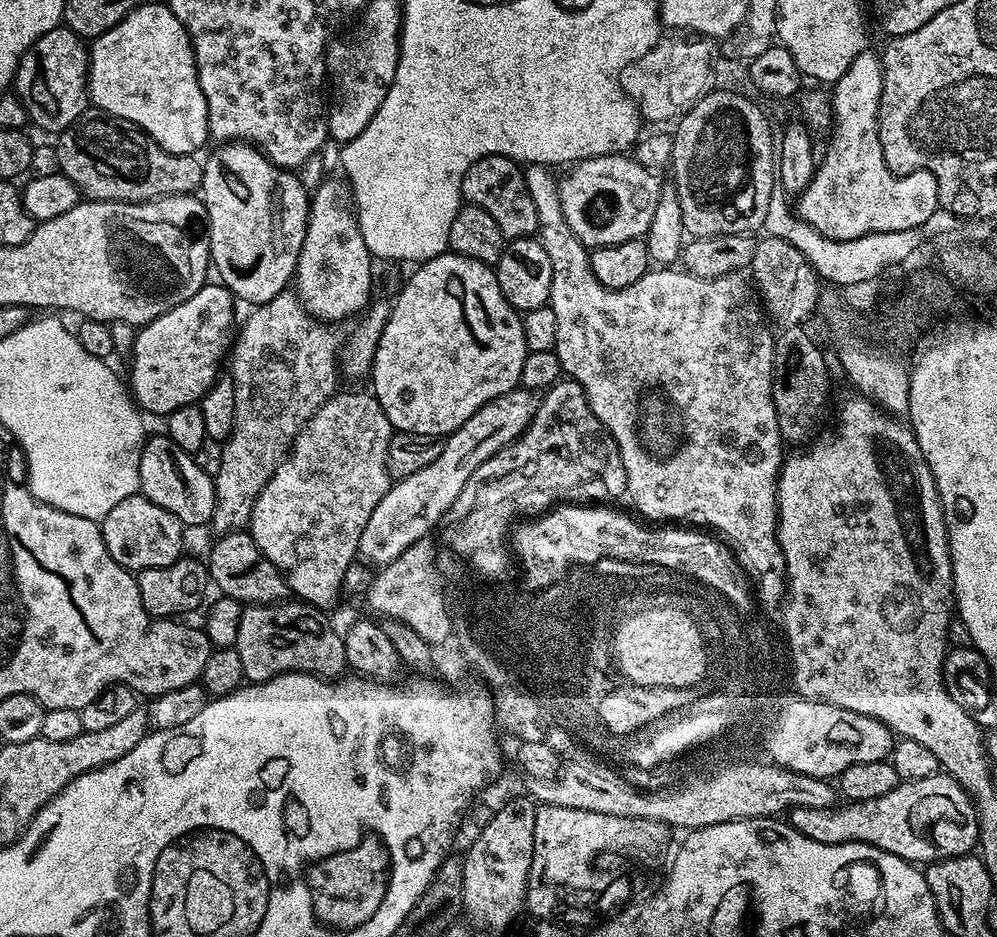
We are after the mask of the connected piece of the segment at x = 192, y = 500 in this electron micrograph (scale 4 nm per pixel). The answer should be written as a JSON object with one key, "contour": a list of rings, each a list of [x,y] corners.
{"contour":[[[166,434],[149,435],[145,439],[138,474],[143,496],[162,506],[162,510],[170,510],[170,514],[174,514],[174,518],[178,518],[181,524],[207,525],[211,521],[216,505],[216,485],[213,477],[199,468],[193,453],[182,450],[182,446],[174,446],[174,442]]]}

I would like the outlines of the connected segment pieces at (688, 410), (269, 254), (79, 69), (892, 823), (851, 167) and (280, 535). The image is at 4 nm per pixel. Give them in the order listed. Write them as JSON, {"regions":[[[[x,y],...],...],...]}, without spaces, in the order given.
{"regions":[[[[530,164],[523,169],[524,173],[524,185],[528,188],[530,198],[534,202],[536,207],[536,213],[538,214],[538,222],[540,227],[538,229],[538,239],[540,245],[546,250],[546,254],[550,258],[550,270],[552,271],[552,281],[550,282],[550,298],[548,304],[554,310],[554,315],[558,321],[558,338],[556,339],[556,347],[554,349],[558,362],[560,363],[561,373],[565,377],[577,380],[580,383],[580,389],[586,394],[588,399],[588,405],[590,410],[596,415],[596,417],[602,422],[602,426],[606,431],[612,435],[614,442],[618,446],[620,451],[620,457],[622,458],[622,466],[626,470],[626,482],[628,483],[628,490],[626,493],[627,499],[632,499],[632,504],[641,512],[641,517],[649,516],[652,522],[684,522],[680,520],[689,520],[687,522],[692,526],[700,526],[698,524],[705,520],[712,528],[717,528],[721,532],[719,535],[723,537],[725,541],[734,549],[736,559],[739,560],[741,567],[744,570],[744,575],[754,585],[755,591],[760,591],[764,596],[780,596],[783,597],[786,592],[786,573],[784,571],[784,555],[782,554],[782,546],[778,542],[776,537],[776,519],[778,518],[778,510],[776,509],[776,479],[780,476],[780,468],[784,465],[786,459],[786,451],[784,452],[785,445],[782,443],[782,437],[780,434],[780,427],[778,426],[778,418],[776,417],[776,411],[774,410],[774,398],[772,397],[772,351],[776,345],[774,339],[774,332],[768,329],[770,327],[769,321],[766,319],[766,313],[761,305],[761,301],[758,299],[757,293],[754,291],[753,285],[750,283],[747,275],[731,272],[730,274],[722,274],[722,278],[694,278],[688,272],[683,270],[673,270],[668,266],[660,266],[655,270],[646,271],[633,285],[626,286],[624,289],[610,289],[607,288],[595,277],[594,270],[591,269],[591,262],[589,260],[589,249],[585,248],[584,243],[579,240],[574,234],[574,230],[570,230],[570,222],[566,222],[566,214],[562,214],[562,202],[560,201],[560,186],[558,183],[558,176],[549,165],[547,164]]],[[[224,142],[219,145],[217,152],[212,152],[208,156],[208,160],[203,161],[204,178],[200,183],[198,192],[202,197],[204,205],[206,206],[206,214],[208,219],[206,221],[206,231],[208,234],[208,245],[212,251],[212,258],[210,261],[211,267],[218,275],[219,283],[223,284],[237,301],[245,300],[248,306],[255,306],[257,304],[265,304],[270,302],[270,298],[274,298],[278,293],[285,291],[293,283],[296,274],[296,263],[299,260],[299,251],[302,250],[303,239],[306,238],[306,230],[309,216],[309,189],[304,189],[304,184],[299,180],[295,171],[279,168],[278,165],[270,159],[269,156],[264,155],[258,148],[253,148],[252,145],[243,142]]],[[[61,26],[42,34],[20,60],[14,91],[26,106],[29,121],[44,132],[59,134],[89,107],[88,62],[90,48],[76,32]]],[[[947,774],[902,782],[890,794],[882,794],[882,798],[848,802],[843,806],[794,808],[790,823],[794,830],[806,834],[806,838],[814,838],[814,842],[869,844],[917,866],[949,860],[952,856],[967,856],[980,843],[976,807],[962,785]]],[[[865,50],[858,54],[836,82],[831,85],[832,141],[819,157],[812,181],[798,196],[799,219],[826,238],[861,238],[878,231],[909,230],[922,226],[940,207],[938,182],[929,172],[898,176],[886,166],[878,121],[884,65],[881,57]]],[[[337,391],[304,427],[300,429],[292,449],[276,467],[270,482],[262,486],[254,502],[247,531],[254,538],[258,550],[284,575],[289,589],[303,603],[329,610],[342,597],[344,575],[357,559],[359,538],[378,502],[388,493],[394,479],[388,473],[388,448],[394,435],[392,424],[371,391]]]]}

